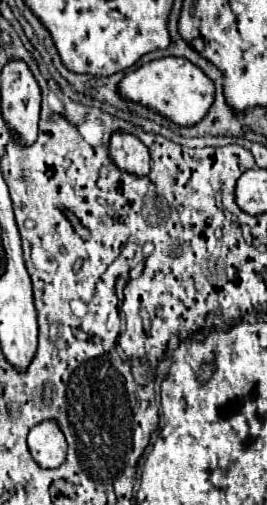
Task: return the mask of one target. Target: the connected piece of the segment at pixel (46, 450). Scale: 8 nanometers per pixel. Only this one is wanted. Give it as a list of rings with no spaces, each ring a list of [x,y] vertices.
[[[46,420],[30,430],[28,450],[40,468],[52,470],[66,460],[66,438],[54,420]]]

